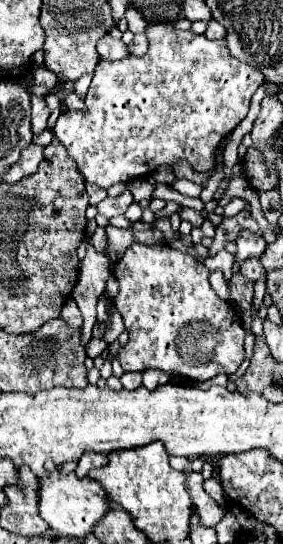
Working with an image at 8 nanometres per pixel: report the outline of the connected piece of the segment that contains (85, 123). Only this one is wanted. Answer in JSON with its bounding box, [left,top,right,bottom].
[53,24,265,188]

